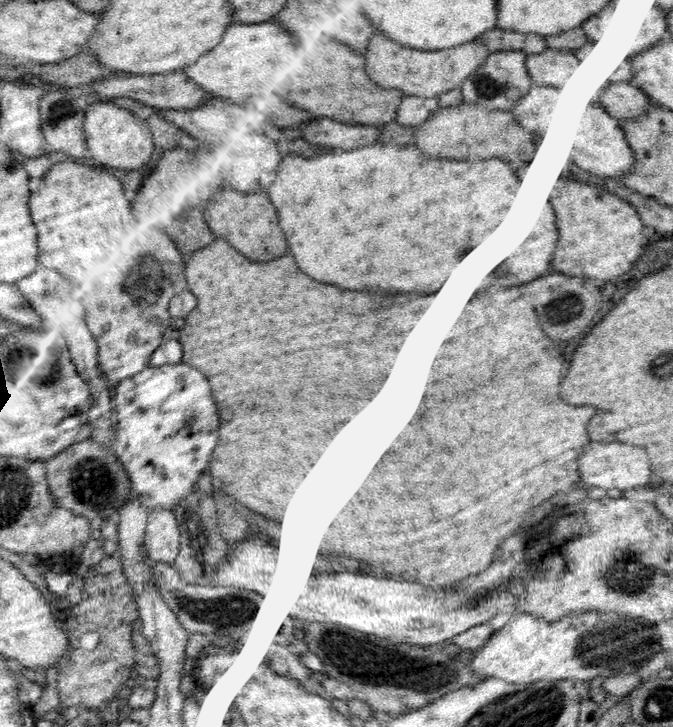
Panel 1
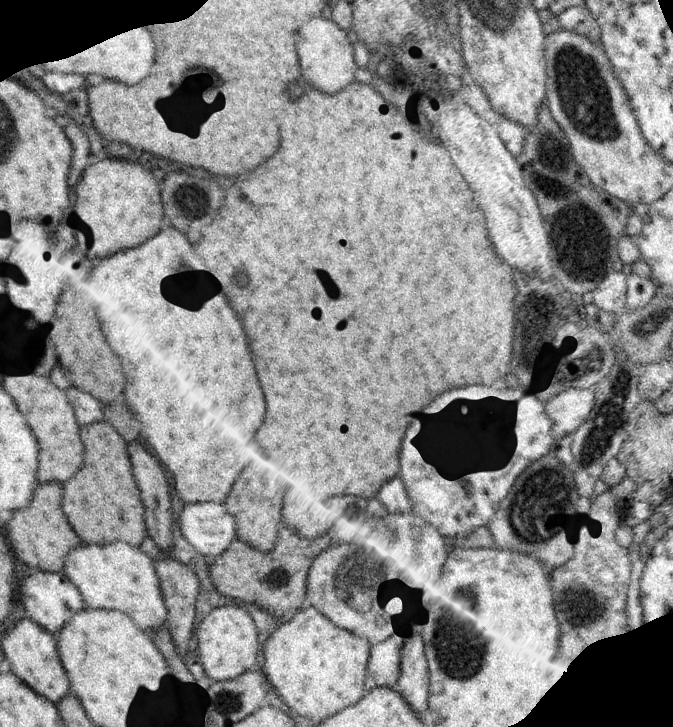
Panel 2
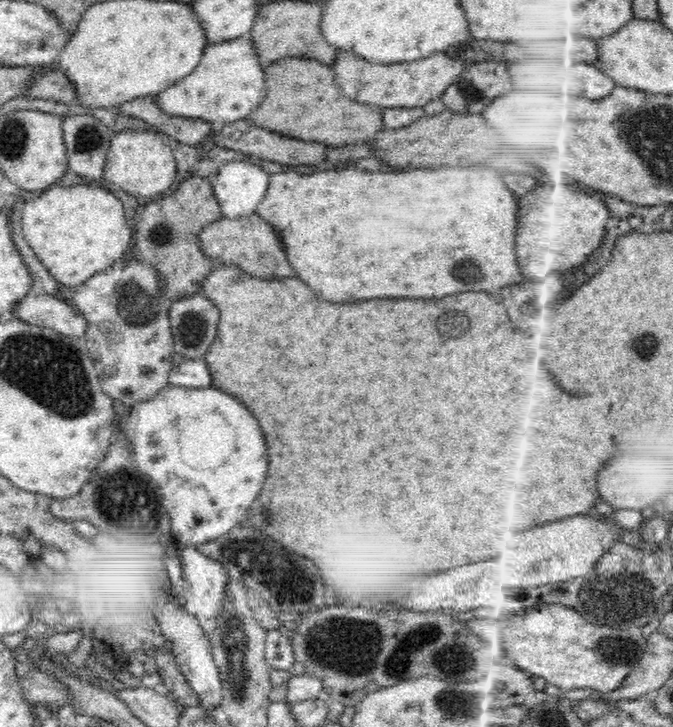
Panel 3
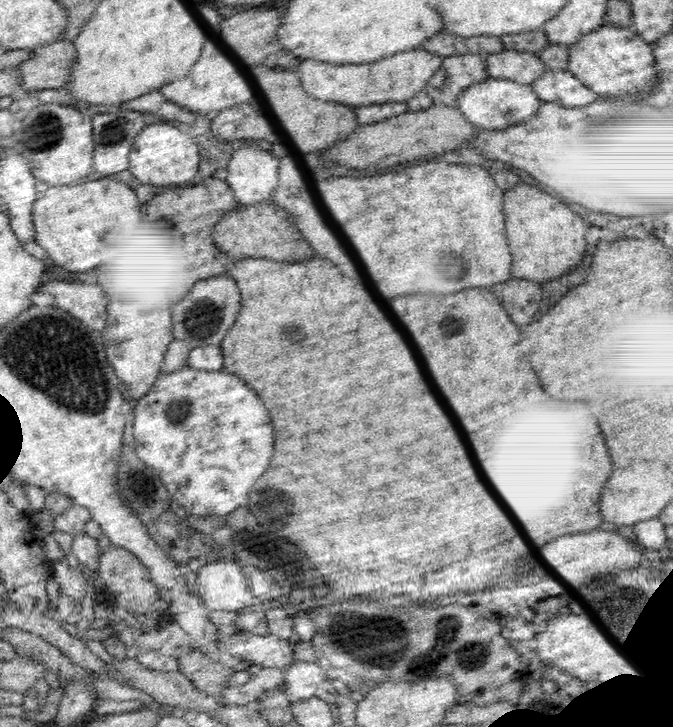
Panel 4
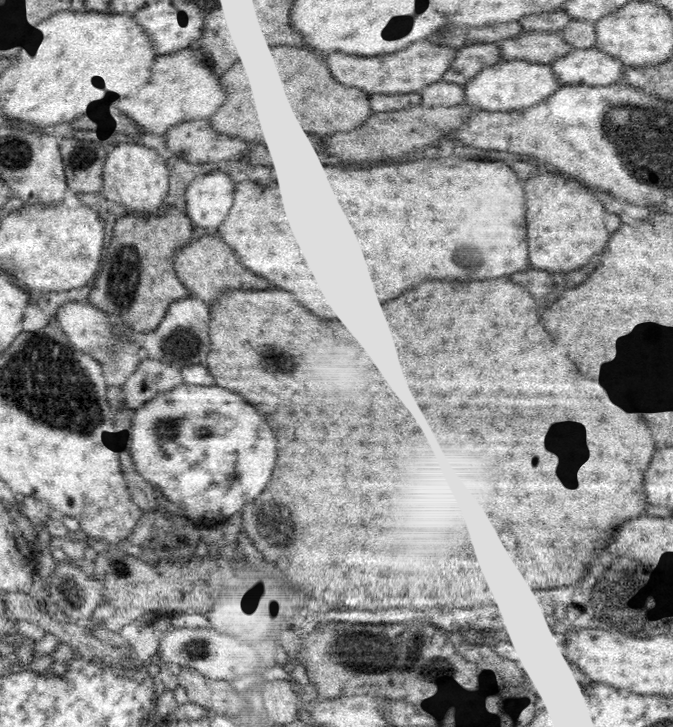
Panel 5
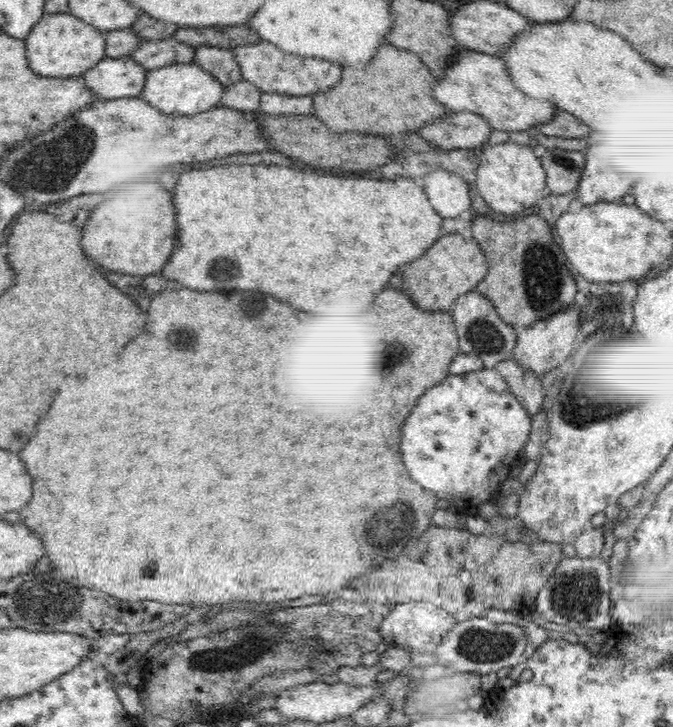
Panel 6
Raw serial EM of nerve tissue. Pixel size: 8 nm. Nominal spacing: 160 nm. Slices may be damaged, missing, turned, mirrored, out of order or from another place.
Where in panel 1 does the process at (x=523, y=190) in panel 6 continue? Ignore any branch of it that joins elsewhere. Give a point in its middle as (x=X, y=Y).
(x=113, y=137)

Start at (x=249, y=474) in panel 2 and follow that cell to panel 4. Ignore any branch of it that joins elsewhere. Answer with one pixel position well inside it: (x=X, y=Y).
(x=262, y=232)

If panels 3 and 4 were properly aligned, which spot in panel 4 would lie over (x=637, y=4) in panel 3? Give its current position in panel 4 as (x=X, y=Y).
(x=620, y=20)

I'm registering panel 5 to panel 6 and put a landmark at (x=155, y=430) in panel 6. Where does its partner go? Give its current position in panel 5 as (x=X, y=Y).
(x=522, y=425)

